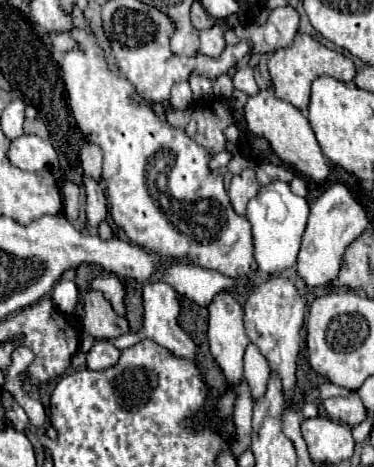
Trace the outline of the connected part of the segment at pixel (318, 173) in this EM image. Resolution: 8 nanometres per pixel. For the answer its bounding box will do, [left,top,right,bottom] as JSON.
[244,85,330,185]

